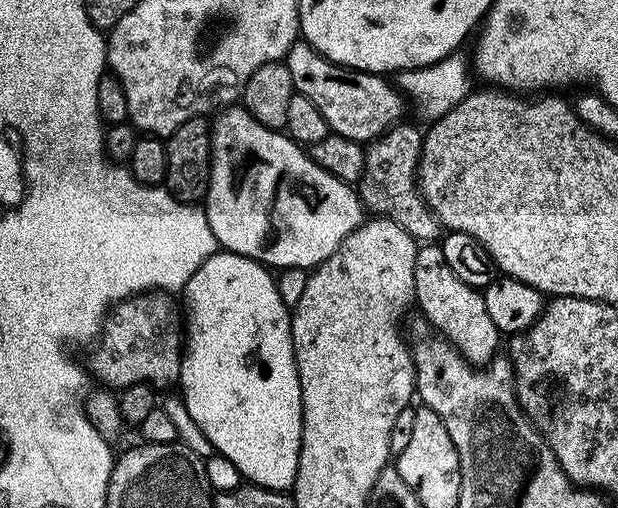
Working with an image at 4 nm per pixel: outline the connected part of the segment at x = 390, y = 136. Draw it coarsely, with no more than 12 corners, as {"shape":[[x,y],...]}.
{"shape":[[398,123],[365,150],[362,206],[419,243],[443,226],[417,183],[422,130]]}

